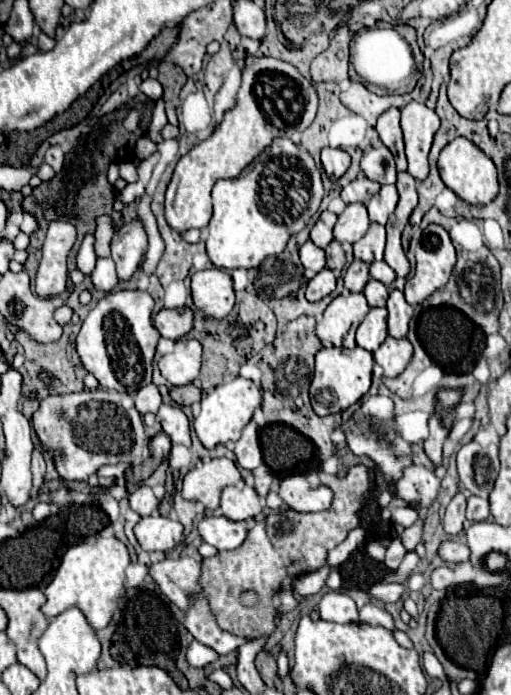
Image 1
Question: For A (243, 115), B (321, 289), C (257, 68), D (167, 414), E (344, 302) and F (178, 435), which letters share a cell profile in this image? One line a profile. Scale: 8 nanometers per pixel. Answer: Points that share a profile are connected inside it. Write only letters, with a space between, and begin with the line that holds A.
A C
B
D F
E

